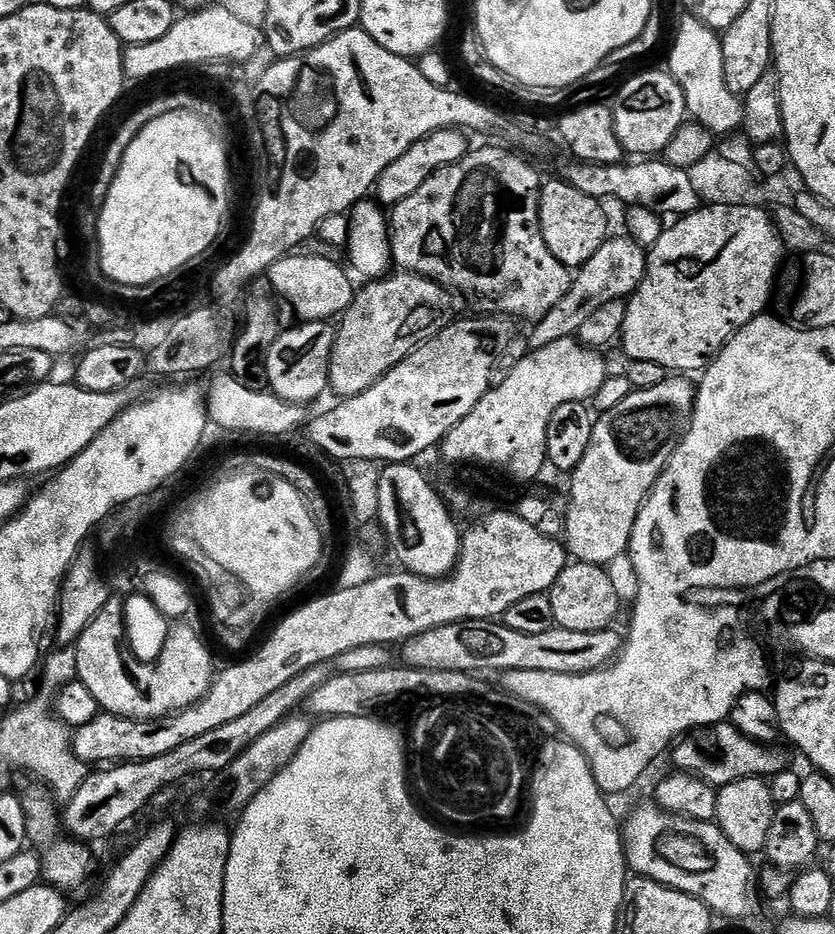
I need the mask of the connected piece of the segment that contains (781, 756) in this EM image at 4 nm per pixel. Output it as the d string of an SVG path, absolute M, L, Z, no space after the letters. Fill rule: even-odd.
M725 722L709 724L706 728L697 728L691 734L685 735L675 745L671 756L673 755L672 760L679 771L700 776L707 784L723 786L742 778L771 778L779 772L789 771L788 756L778 749L779 747L760 744L749 736L742 735L731 722Z

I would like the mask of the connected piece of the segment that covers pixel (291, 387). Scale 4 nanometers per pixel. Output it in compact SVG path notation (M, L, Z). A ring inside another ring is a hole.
M322 320L297 323L297 328L281 331L280 337L270 346L266 370L269 389L287 404L308 406L325 391L329 391L328 367L336 341L336 328Z

